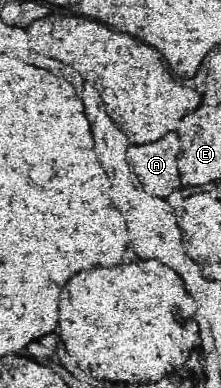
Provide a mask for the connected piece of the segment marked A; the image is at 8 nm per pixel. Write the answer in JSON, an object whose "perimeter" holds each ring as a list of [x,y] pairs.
{"perimeter":[[[171,131],[155,143],[129,145],[127,149],[135,177],[145,185],[145,189],[151,189],[161,199],[181,187],[177,171],[179,147],[179,135]]]}

